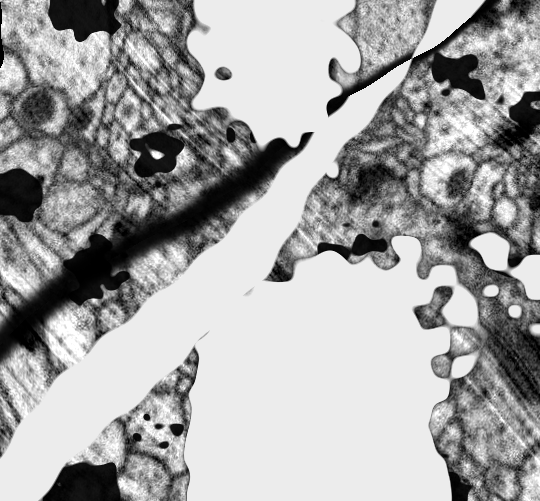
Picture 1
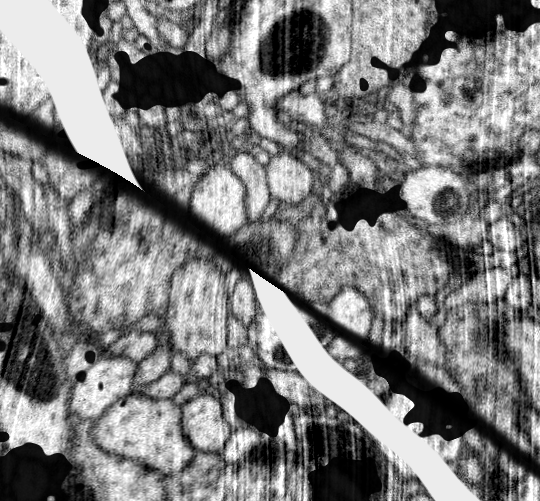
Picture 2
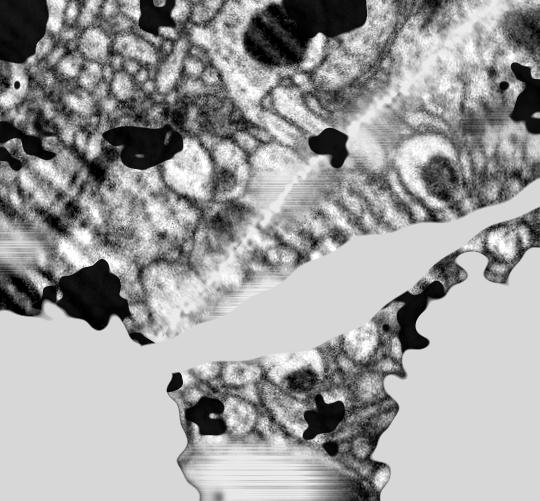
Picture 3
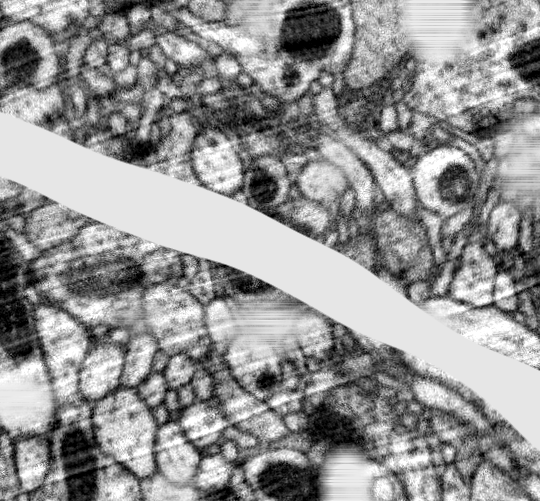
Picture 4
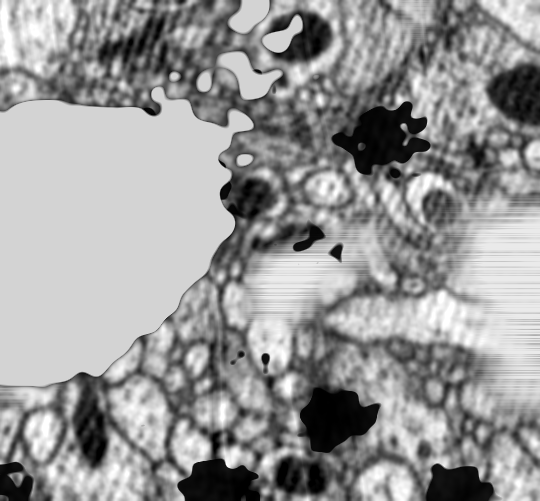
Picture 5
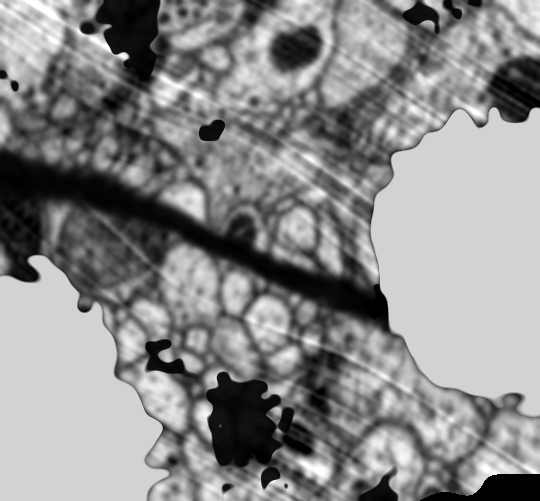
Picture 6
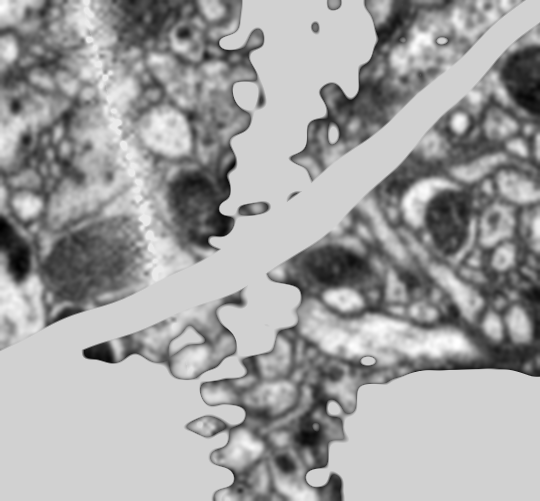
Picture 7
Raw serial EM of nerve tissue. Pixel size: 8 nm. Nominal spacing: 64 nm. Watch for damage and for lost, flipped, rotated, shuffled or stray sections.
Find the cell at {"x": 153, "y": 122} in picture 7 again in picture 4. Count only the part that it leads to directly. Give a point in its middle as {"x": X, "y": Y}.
{"x": 215, "y": 161}

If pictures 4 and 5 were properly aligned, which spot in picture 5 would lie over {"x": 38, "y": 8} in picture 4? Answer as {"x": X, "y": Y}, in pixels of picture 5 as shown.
{"x": 26, "y": 59}

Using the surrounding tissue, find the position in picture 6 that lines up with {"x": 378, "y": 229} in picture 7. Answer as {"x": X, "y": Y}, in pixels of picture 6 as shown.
{"x": 344, "y": 251}

